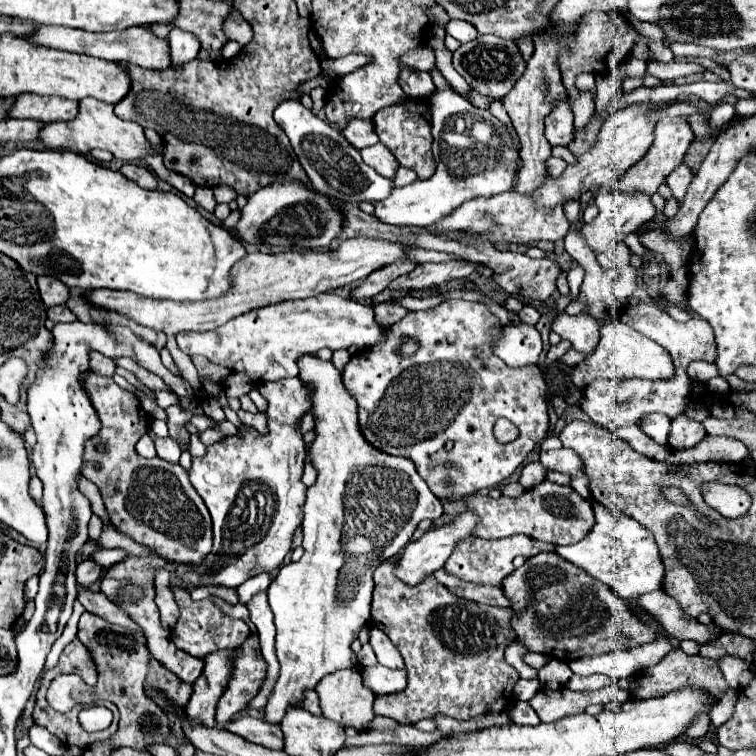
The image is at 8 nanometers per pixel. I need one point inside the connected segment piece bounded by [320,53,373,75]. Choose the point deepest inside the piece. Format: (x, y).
(351, 62)

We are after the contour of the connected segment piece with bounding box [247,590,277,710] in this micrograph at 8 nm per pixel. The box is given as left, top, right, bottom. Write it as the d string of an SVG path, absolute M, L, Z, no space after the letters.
M267 590L255 594L249 602L247 602L247 610L251 616L251 622L255 624L257 632L259 632L259 640L261 640L261 652L263 658L269 660L269 674L265 680L265 686L259 694L259 700L249 702L249 708L257 708L261 710L265 698L269 698L269 690L273 688L273 678L277 676L277 658L275 658L275 624L273 624L273 614L267 602Z

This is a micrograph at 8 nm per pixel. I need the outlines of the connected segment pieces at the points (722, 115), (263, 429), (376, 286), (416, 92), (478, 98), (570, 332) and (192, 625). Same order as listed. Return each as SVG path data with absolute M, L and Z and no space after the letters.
M727 102L715 106L715 110L713 110L711 118L709 118L709 120L711 120L711 126L713 126L713 128L719 128L719 126L727 124L727 122L733 118L733 114L735 114L735 108L733 108L731 104L727 104Z
M240 409L237 412L237 415L243 424L255 428L261 435L268 434L269 430L265 413L258 412L256 414L252 414Z
M397 262L397 266L389 266L389 270L377 270L377 274L369 274L369 278L365 278L365 282L361 282L355 290L351 290L351 298L373 298L379 292L383 292L391 280L395 280L397 276L403 276L407 272L411 272L415 268L415 262Z
M403 68L399 74L399 86L405 90L409 98L427 98L435 92L435 84L429 72L421 72L415 68Z
M469 90L467 100L469 100L475 108L483 108L483 110L487 110L487 108L489 108L489 104L491 104L491 102L495 102L495 100L499 100L499 98L487 98L487 96L479 94L477 90Z
M529 300L528 304L536 308L541 314L553 316L551 329L554 332L559 332L561 338L567 338L577 352L585 354L585 358L589 358L593 354L593 350L599 342L599 336L601 336L599 334L601 320L597 320L589 314L577 314L577 316L556 315L539 300Z
M173 590L173 594L175 594L175 600L181 608L181 616L179 616L177 626L171 630L171 640L175 642L177 648L189 652L191 656L203 658L211 652L223 650L223 648L239 648L245 642L245 638L251 634L249 626L243 620L235 620L235 618L223 614L213 604L211 596L207 596L205 600L193 600L183 590Z

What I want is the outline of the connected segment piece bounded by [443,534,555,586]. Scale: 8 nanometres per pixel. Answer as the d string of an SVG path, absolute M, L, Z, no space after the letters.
M523 534L517 536L507 536L507 538L499 538L499 540L483 540L483 538L463 538L455 544L453 554L447 558L445 562L445 570L465 582L473 582L473 584L483 584L483 586L503 586L503 580L513 572L513 558L515 556L535 556L541 552L555 552L553 544L547 542L539 542L539 540L531 540L525 538Z

